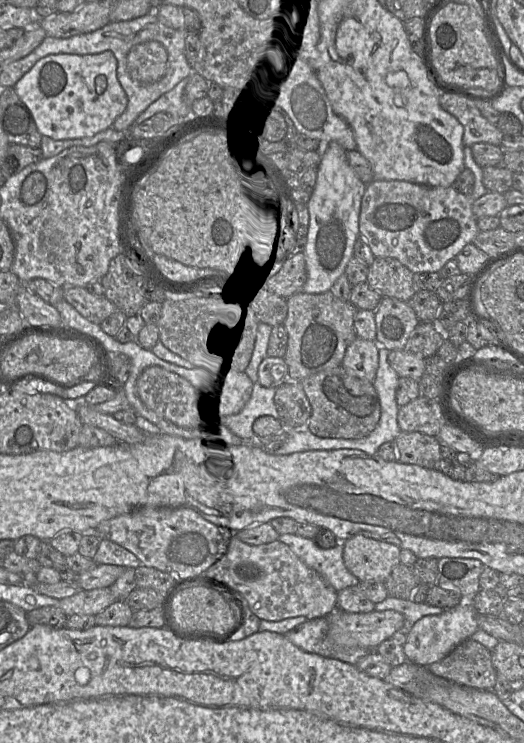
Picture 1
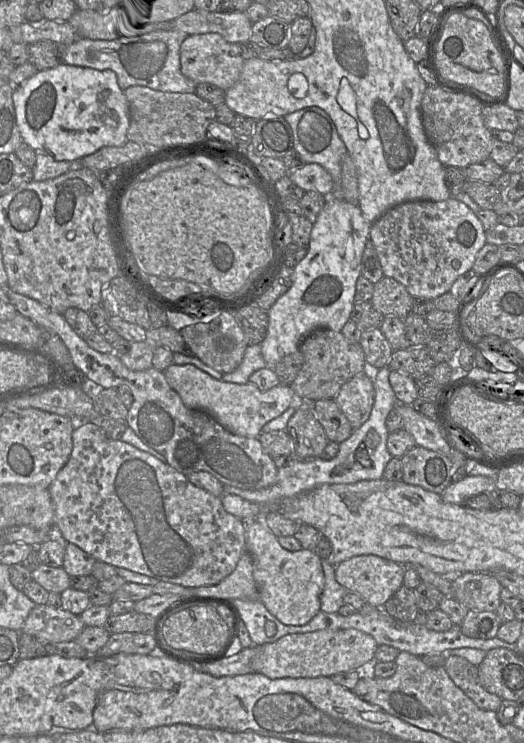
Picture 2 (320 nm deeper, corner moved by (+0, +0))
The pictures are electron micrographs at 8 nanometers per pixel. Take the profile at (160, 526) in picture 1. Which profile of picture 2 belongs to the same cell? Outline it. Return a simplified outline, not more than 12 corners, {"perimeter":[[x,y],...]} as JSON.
{"perimeter":[[76,423],[54,535],[215,585],[246,523],[151,454]]}

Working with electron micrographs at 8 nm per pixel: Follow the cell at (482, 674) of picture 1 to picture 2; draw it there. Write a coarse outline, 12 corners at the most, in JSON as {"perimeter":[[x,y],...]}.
{"perimeter":[[445,658],[447,674],[480,709],[497,711],[502,699],[482,686],[478,667]]}

